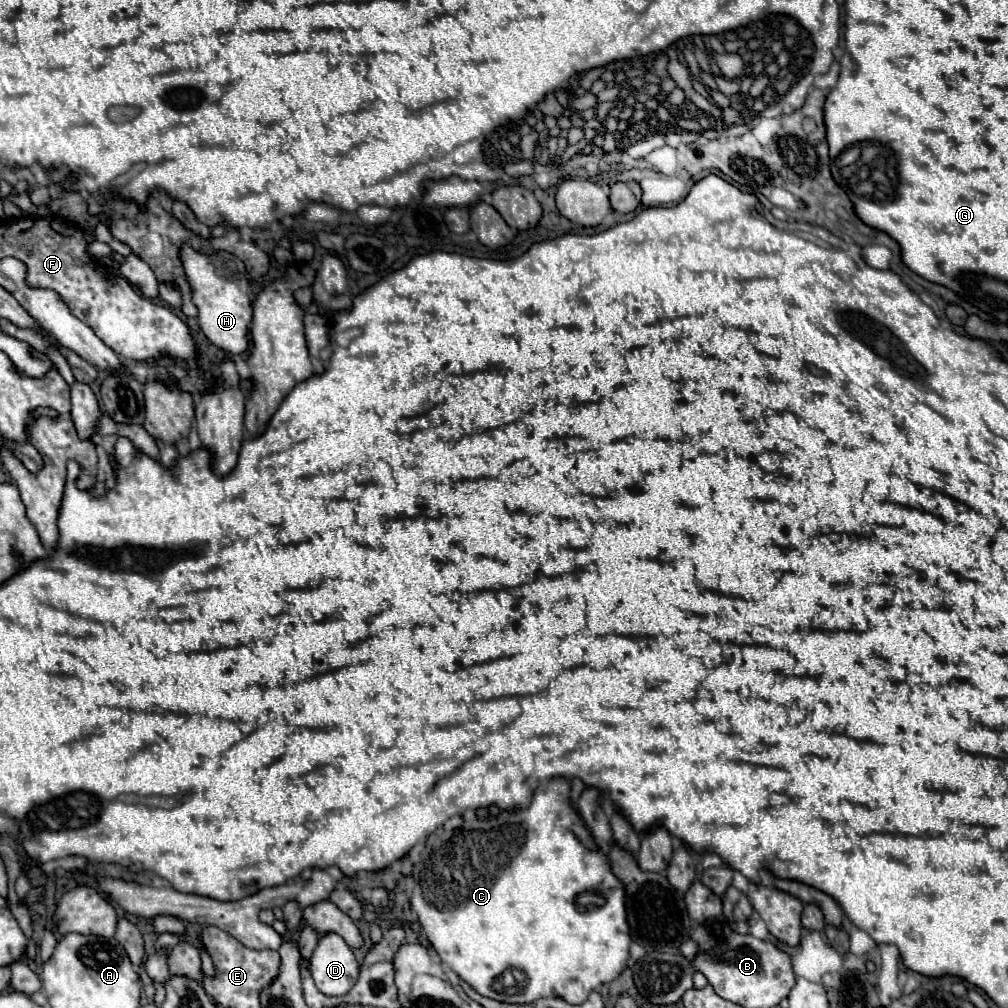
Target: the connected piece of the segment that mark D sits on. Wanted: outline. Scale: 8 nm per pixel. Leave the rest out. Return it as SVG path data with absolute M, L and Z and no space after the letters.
M337 934L321 936L309 960L309 970L325 996L345 996L359 976L359 964L351 948Z

